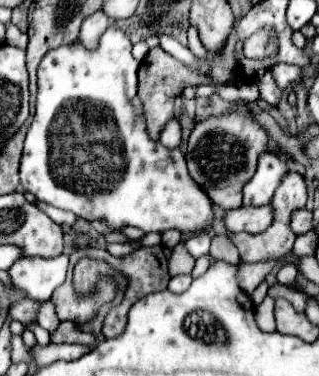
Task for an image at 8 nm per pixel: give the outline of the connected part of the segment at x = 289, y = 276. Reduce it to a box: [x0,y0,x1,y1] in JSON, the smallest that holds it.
[278,263,298,287]

